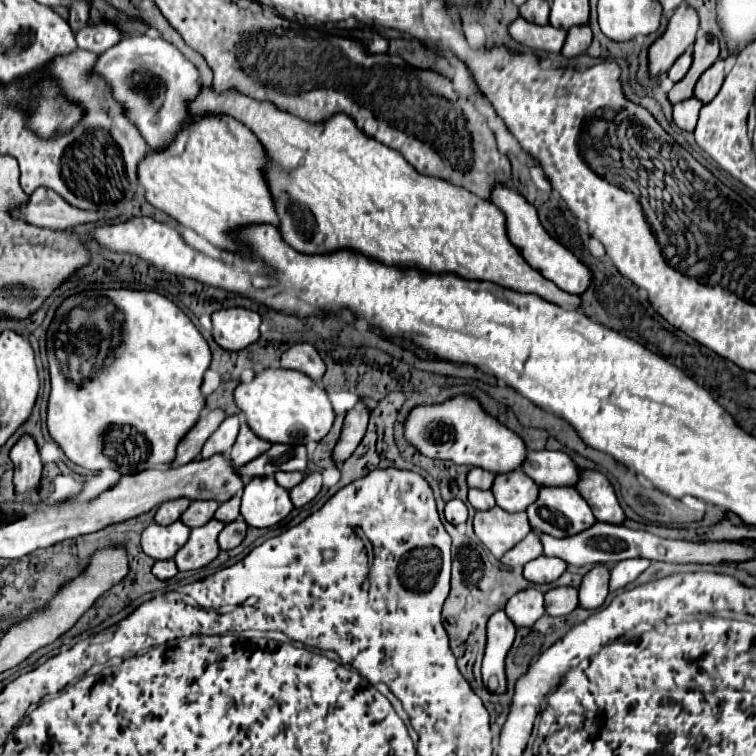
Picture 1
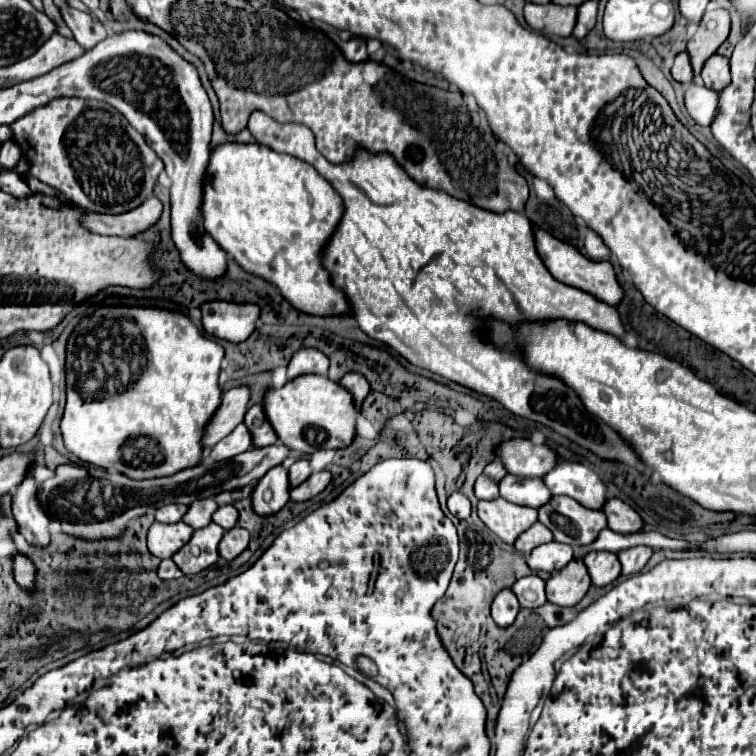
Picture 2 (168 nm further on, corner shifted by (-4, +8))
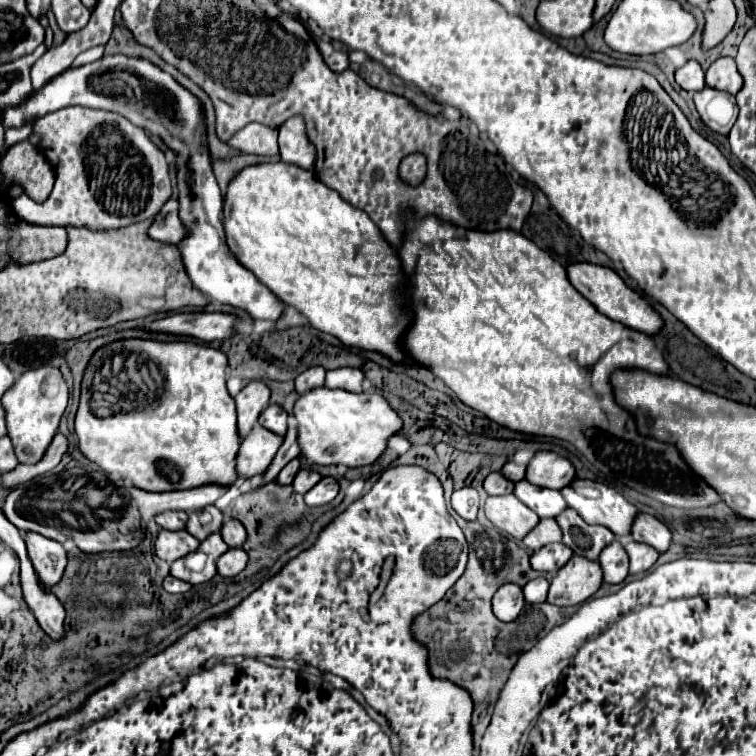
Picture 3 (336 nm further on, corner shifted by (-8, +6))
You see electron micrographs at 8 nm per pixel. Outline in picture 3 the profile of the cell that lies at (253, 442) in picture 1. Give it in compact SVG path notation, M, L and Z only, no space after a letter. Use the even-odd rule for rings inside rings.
M269 405L259 417L259 425L283 437L287 431L287 413L279 405Z

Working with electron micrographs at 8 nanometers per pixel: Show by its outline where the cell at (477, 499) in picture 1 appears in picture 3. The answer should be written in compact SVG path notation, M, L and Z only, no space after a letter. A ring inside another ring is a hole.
M489 473L483 487L487 495L509 495L513 491L513 481L507 481L501 473Z

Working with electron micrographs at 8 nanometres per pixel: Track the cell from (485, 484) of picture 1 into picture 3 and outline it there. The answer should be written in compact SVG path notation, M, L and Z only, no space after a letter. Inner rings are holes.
M507 461L505 465L503 465L503 469L501 469L501 473L509 479L509 481L519 481L519 479L523 479L523 475L525 475L525 467L523 465L515 465L513 461Z

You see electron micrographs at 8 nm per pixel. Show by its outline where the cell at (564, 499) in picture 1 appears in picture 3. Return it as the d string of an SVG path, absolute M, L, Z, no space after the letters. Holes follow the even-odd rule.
M567 507L565 513L561 513L555 521L563 531L563 543L587 559L597 559L601 549L615 539L607 527L585 523L571 507Z

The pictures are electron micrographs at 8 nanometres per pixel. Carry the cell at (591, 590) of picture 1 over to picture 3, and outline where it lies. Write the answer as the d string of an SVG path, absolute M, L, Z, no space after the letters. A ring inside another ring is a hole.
M613 541L601 551L599 563L603 569L605 583L621 583L629 575L629 557L617 541Z

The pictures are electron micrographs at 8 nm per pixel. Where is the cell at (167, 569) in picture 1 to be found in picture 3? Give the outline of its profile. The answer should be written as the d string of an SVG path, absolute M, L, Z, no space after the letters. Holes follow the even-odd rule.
M167 575L163 579L163 589L169 591L169 593L185 593L185 591L191 589L191 585L185 583L185 581L181 581L181 579L175 579L173 575Z

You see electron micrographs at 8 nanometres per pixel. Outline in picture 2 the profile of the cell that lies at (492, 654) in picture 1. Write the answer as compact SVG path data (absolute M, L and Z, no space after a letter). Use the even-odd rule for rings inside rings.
M501 589L491 605L491 617L499 627L509 627L519 611L519 601L511 589Z

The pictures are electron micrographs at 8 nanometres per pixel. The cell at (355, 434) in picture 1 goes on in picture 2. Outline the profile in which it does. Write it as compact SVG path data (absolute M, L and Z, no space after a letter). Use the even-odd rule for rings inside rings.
M355 371L345 373L345 375L339 379L339 385L343 385L347 391L351 391L351 395L355 397L355 403L357 403L357 405L361 405L363 399L367 397L367 393L371 391L367 379L365 379L361 373L355 373Z

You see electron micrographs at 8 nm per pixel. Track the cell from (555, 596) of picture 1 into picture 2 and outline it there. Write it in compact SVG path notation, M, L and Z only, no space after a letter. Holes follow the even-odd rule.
M575 557L569 565L549 577L547 601L561 607L573 607L585 597L589 587L591 577L587 573L587 567L581 557Z

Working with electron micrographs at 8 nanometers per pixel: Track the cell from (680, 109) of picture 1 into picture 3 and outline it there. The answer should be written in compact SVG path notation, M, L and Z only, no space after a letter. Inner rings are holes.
M705 87L693 95L693 101L695 101L701 121L711 131L721 133L721 135L729 133L733 121L737 119L737 113L739 113L733 95Z

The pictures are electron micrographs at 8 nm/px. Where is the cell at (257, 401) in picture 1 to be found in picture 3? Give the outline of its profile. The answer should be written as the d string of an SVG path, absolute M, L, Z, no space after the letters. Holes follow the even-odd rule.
M311 389L295 401L297 443L301 453L319 465L361 467L373 463L385 449L387 439L401 429L399 415L377 393L349 393L343 389Z

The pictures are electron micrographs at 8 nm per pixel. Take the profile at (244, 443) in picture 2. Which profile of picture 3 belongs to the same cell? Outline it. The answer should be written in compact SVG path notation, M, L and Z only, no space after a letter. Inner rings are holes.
M261 425L253 427L253 433L249 433L249 437L241 439L241 447L237 453L237 475L239 475L239 483L247 477L253 475L261 475L271 459L275 457L279 445L283 443L283 437L263 429Z

